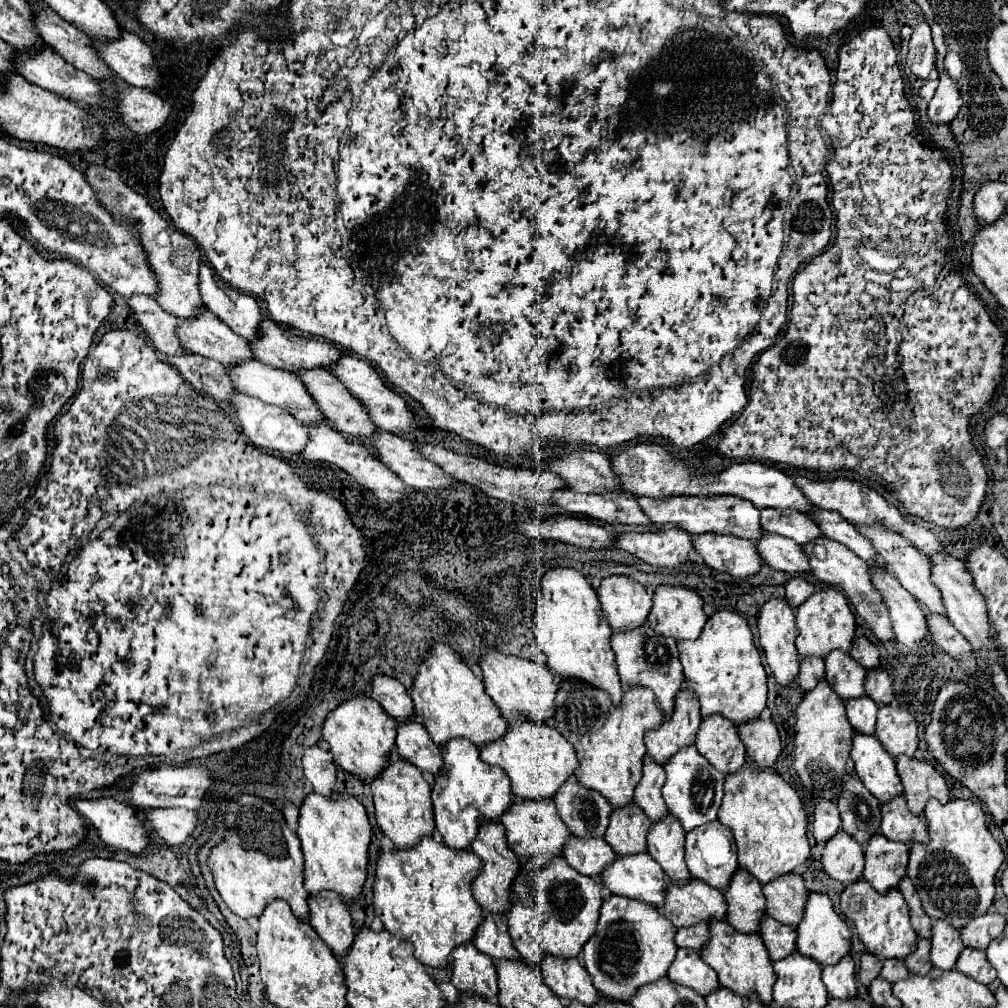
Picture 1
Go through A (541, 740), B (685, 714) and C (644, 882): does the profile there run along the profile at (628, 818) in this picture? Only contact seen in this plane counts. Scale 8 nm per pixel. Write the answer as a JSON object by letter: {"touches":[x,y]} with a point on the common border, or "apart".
{"A":"apart","B":"apart","C":{"touches":[631,854]}}

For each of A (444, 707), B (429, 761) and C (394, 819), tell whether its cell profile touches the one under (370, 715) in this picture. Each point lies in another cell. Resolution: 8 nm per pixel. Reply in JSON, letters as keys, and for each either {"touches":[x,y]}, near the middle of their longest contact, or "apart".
{"A":"apart","B":{"touches":[395,737]},"C":{"touches":[383,770]}}

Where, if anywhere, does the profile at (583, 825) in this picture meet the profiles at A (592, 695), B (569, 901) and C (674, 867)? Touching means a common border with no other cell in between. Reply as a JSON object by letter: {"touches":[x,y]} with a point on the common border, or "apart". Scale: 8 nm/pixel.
{"A":{"touches":[593,789]},"B":"apart","C":"apart"}

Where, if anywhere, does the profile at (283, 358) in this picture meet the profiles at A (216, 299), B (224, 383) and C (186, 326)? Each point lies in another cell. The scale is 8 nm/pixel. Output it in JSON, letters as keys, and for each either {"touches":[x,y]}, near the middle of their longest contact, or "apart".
{"A":{"touches":[259,330]},"B":"apart","C":{"touches":[251,349]}}

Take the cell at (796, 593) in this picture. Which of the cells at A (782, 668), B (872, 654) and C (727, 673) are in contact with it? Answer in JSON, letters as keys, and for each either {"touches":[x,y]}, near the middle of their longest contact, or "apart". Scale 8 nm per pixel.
{"A":{"touches":[789,604]},"B":"apart","C":"apart"}

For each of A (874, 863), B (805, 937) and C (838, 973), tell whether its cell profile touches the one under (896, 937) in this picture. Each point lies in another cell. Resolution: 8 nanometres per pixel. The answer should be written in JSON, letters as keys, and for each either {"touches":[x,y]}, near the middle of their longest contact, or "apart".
{"A":{"touches":[875,889]},"B":{"touches":[850,925]},"C":"apart"}

